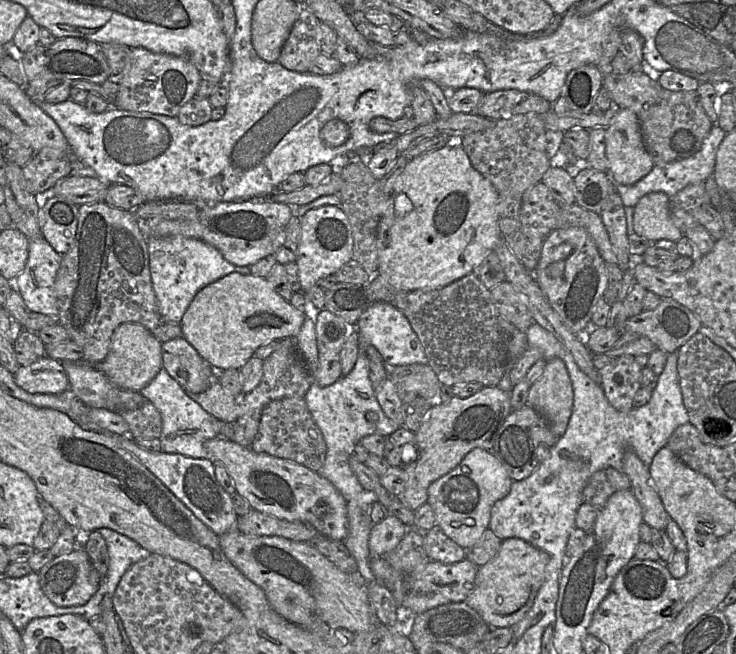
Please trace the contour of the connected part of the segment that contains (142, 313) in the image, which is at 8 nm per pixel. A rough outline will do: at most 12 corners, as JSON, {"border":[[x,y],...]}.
{"border":[[79,205],[54,288],[58,324],[100,364],[114,331],[160,315],[131,211]]}

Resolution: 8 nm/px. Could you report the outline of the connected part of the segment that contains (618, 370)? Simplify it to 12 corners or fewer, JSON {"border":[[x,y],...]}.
{"border":[[632,355],[599,370],[604,394],[616,410],[632,410],[642,386]]}

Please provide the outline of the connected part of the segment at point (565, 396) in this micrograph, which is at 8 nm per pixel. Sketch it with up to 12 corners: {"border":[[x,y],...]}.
{"border":[[547,360],[527,404],[561,437],[574,398],[563,360]]}

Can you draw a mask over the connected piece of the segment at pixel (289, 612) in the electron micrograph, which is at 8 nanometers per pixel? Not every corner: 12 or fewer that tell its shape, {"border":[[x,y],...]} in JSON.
{"border":[[219,536],[226,557],[302,628],[377,625],[367,587],[308,542]]}

